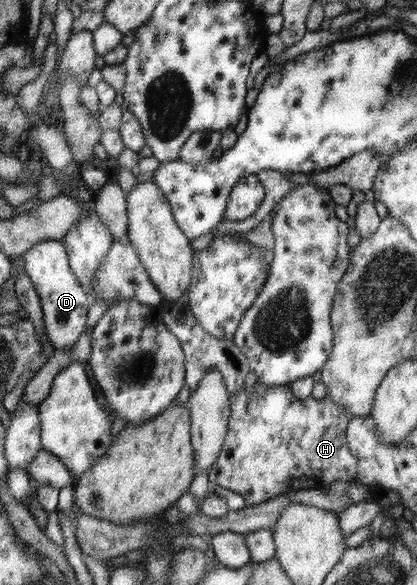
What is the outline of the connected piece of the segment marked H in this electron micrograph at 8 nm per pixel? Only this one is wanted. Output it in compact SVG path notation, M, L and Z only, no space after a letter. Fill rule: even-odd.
M258 383L251 389L242 388L229 396L230 416L228 419L228 430L225 436L223 447L221 448L218 460L208 470L208 480L210 484L218 484L222 488L233 490L243 496L246 505L257 505L263 502L270 501L271 498L278 497L292 491L308 490L315 488L327 488L337 480L352 481L357 478L359 472L359 460L356 454L351 450L349 444L346 444L346 426L349 426L353 414L340 403L337 403L329 396L324 397L324 400L316 400L313 396L310 398L300 399L291 391L288 386L268 387Z

